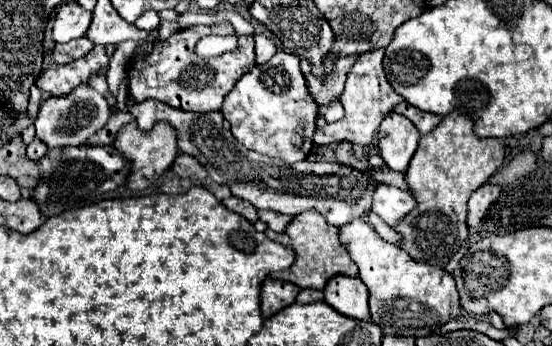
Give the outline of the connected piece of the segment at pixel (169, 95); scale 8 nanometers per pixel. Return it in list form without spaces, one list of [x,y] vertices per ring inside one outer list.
[[[217,23],[213,27],[195,25],[189,29],[181,29],[173,33],[167,41],[155,41],[149,57],[129,59],[125,65],[127,83],[129,83],[129,99],[133,103],[141,103],[147,99],[163,101],[175,109],[209,113],[219,111],[225,95],[233,89],[235,81],[245,75],[255,65],[253,37],[239,37],[239,45],[235,51],[203,59],[195,53],[195,45],[205,35],[235,35],[231,23]]]

